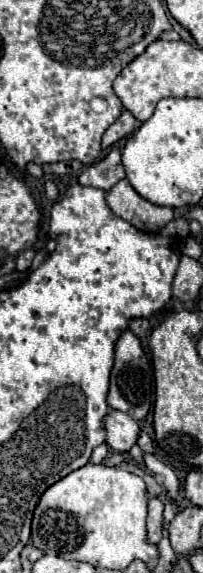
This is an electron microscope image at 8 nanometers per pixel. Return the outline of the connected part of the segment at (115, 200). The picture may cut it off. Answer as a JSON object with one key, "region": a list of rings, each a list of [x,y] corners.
{"region":[[[126,178],[120,180],[110,192],[106,192],[106,202],[116,216],[128,220],[142,232],[158,232],[174,218],[172,208],[150,204],[130,186]]]}

